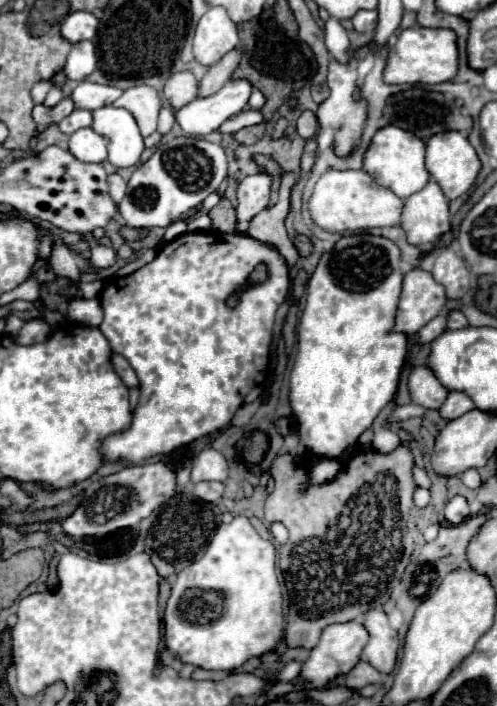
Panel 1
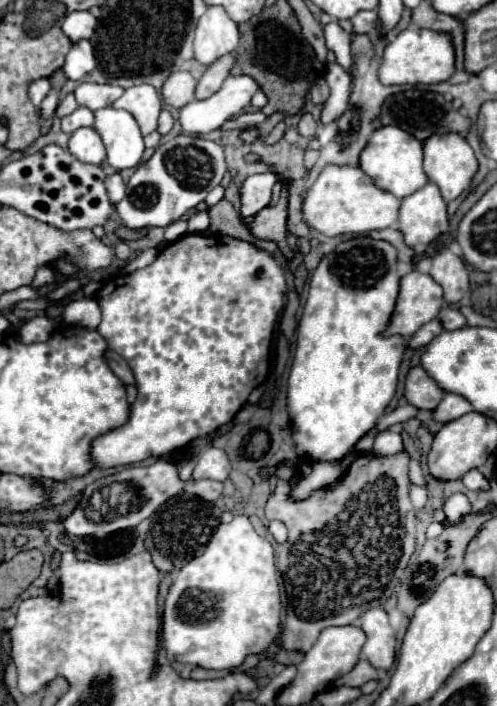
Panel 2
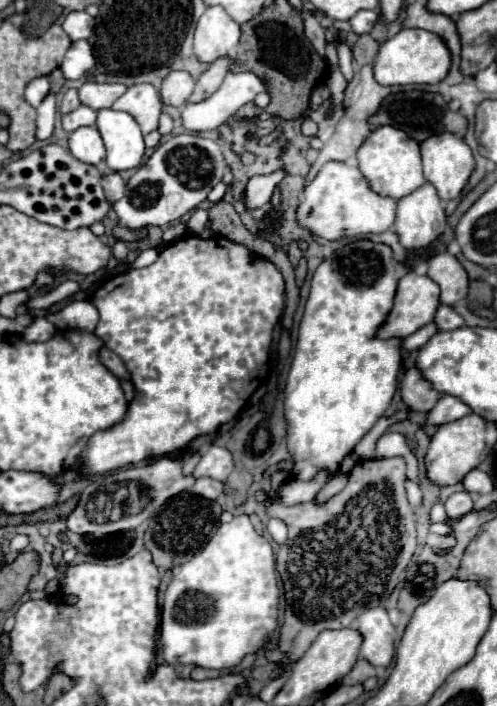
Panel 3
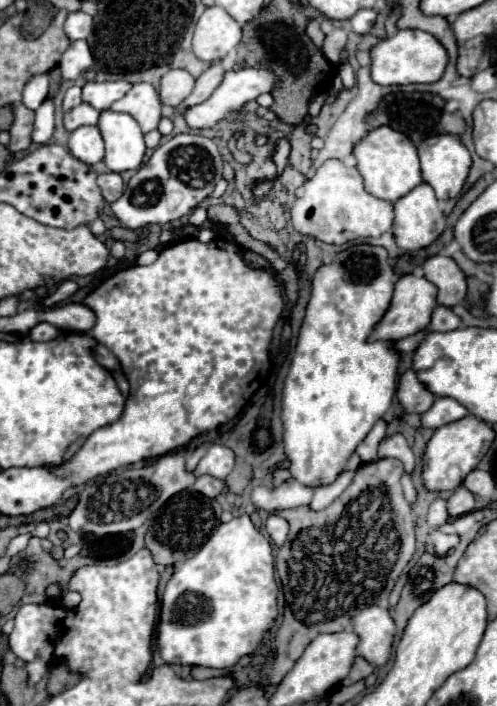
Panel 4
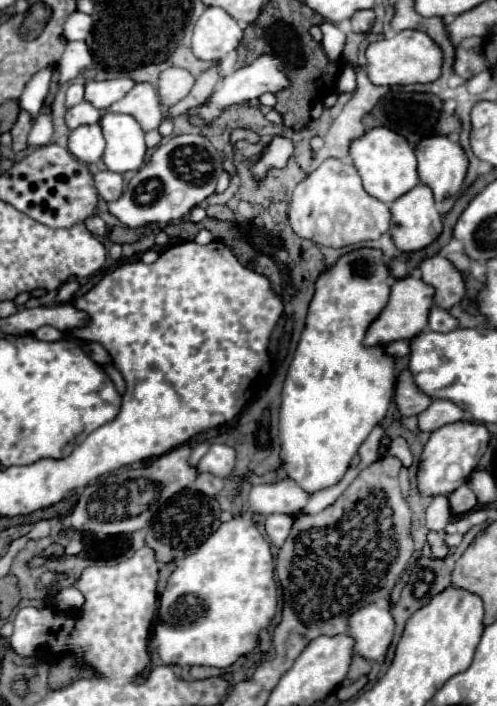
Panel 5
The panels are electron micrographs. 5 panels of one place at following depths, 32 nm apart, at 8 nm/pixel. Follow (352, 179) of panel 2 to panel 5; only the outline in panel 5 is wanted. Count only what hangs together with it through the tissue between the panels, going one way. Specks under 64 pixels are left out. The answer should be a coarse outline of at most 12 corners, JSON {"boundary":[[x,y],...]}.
{"boundary":[[324,160],[288,212],[300,238],[328,248],[378,240],[390,208],[356,168]]}

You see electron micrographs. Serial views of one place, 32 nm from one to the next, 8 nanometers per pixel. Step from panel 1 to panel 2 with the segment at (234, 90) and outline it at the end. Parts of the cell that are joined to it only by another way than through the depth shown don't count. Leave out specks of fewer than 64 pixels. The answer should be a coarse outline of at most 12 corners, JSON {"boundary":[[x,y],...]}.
{"boundary":[[230,74],[210,98],[180,108],[186,134],[208,134],[248,106],[260,86]]}

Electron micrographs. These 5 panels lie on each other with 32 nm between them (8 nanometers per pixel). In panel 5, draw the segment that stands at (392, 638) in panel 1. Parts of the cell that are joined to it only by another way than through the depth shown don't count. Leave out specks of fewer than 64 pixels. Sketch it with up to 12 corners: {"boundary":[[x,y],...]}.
{"boundary":[[388,608],[348,618],[354,652],[382,662],[394,636]]}

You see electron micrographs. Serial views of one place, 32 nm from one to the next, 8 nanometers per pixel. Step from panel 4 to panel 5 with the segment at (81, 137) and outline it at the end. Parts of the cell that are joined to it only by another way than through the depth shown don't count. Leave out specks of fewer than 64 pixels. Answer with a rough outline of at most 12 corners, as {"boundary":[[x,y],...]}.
{"boundary":[[100,124],[72,130],[68,148],[80,162],[98,162],[104,154]]}

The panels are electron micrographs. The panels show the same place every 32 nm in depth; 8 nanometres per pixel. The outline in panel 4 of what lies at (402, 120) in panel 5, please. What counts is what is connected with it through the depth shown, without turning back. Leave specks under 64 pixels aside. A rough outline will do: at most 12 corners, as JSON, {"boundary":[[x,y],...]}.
{"boundary":[[384,96],[366,118],[370,130],[390,126],[412,142],[438,132],[440,96]]}

